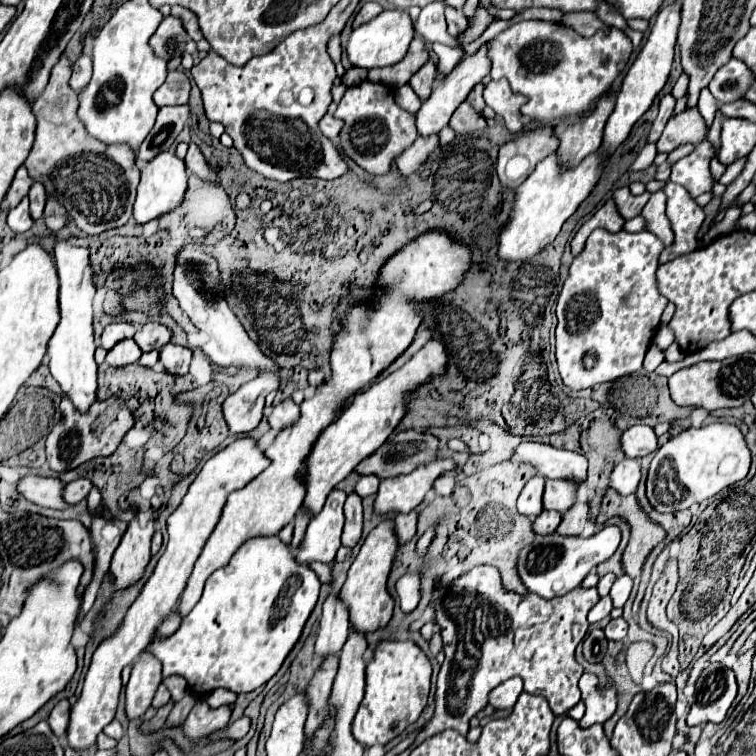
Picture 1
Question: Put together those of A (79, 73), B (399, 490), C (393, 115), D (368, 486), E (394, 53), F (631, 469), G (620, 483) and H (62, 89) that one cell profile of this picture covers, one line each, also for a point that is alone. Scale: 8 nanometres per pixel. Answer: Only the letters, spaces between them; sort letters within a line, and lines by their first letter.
A
B
C
D
E
F G
H

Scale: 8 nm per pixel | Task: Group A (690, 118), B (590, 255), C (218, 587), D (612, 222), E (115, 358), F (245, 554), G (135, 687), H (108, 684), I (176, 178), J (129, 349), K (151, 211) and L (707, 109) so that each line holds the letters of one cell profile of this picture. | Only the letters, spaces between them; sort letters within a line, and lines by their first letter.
A
B
C F
D
E J
G
H
I K
L

